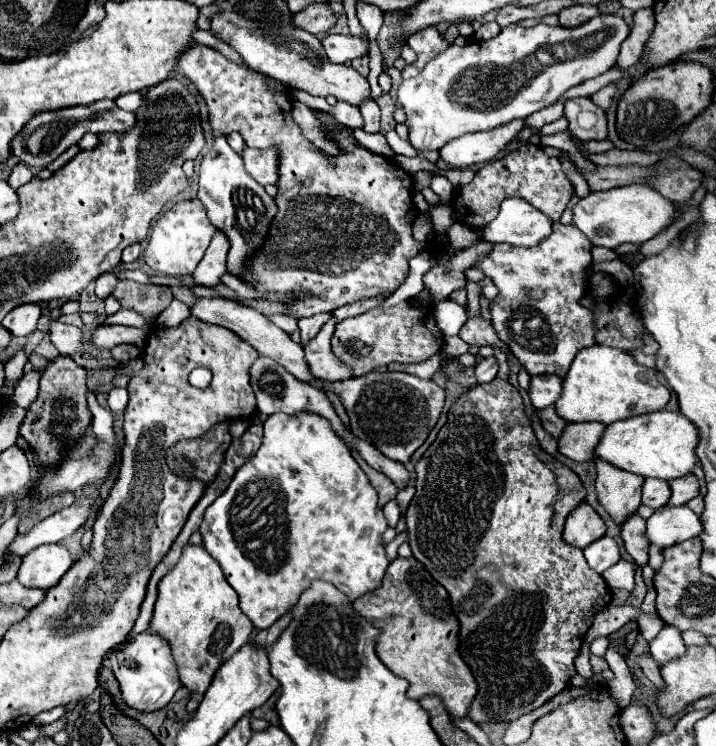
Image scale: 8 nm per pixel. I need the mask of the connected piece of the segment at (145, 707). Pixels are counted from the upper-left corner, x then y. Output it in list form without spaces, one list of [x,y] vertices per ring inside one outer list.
[[[145,630],[137,634],[135,638],[123,642],[119,648],[109,652],[109,662],[111,670],[115,672],[115,678],[121,686],[123,700],[137,710],[143,712],[153,712],[169,704],[173,694],[181,688],[179,674],[177,674],[177,664],[171,654],[169,642],[151,630]]]

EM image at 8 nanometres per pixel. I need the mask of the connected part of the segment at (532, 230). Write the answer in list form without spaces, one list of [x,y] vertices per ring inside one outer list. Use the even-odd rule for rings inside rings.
[[[521,198],[503,200],[493,222],[483,228],[483,240],[511,246],[535,246],[551,234],[551,220]]]

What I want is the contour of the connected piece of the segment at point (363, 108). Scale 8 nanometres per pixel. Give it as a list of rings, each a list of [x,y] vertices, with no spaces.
[[[363,100],[359,106],[359,112],[365,118],[365,132],[379,132],[379,106],[377,102],[371,100]]]

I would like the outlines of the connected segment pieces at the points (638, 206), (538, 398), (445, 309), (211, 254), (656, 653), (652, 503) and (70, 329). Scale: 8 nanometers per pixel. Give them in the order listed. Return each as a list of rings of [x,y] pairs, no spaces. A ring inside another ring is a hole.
[[[631,184],[621,188],[611,188],[605,192],[591,192],[581,198],[579,204],[573,206],[571,224],[579,228],[593,246],[603,246],[615,250],[619,244],[643,244],[657,236],[673,218],[673,204],[663,196],[657,196],[653,188],[645,188],[645,184]]]
[[[533,376],[531,378],[531,388],[529,388],[529,398],[531,404],[541,410],[547,406],[553,406],[557,398],[561,396],[563,384],[559,376]]]
[[[445,300],[435,304],[435,320],[443,336],[457,336],[467,318],[467,310],[457,302]]]
[[[215,230],[213,240],[199,262],[199,268],[193,272],[193,280],[203,286],[219,284],[221,276],[227,272],[227,252],[229,252],[229,238],[221,230]]]
[[[665,626],[655,640],[649,642],[651,648],[651,656],[653,660],[657,660],[659,664],[665,664],[677,656],[683,656],[685,652],[685,644],[681,638],[681,632],[673,626]]]
[[[645,478],[645,484],[643,484],[643,504],[657,510],[661,506],[667,504],[671,496],[671,488],[665,480],[659,480],[659,478]]]
[[[53,320],[49,336],[61,354],[77,354],[83,350],[83,332],[77,326]]]

